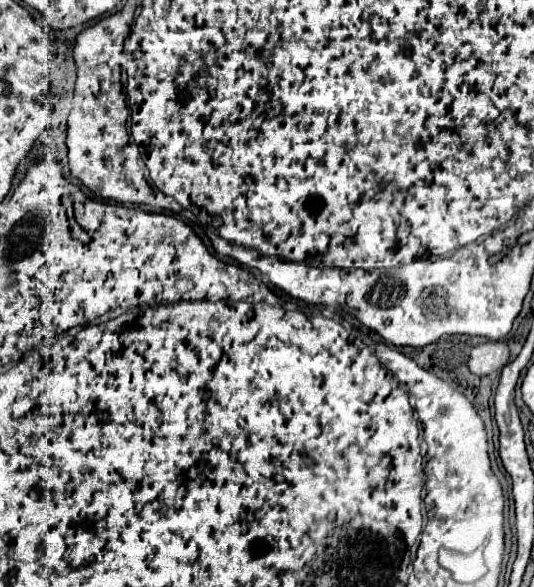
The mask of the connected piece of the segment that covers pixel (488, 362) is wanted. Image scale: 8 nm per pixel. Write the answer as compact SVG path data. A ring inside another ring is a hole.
M487 341L471 349L469 369L475 375L491 375L505 367L509 361L509 347L505 341Z

